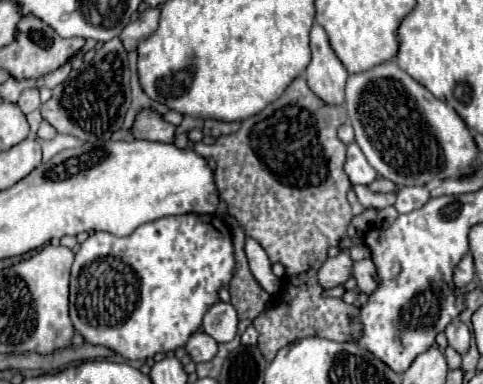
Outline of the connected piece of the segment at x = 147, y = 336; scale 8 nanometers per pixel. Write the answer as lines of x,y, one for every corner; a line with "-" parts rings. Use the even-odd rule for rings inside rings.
176,215
140,225
128,237
96,231
80,245
70,277
70,317
78,333
92,343
104,345
126,359
148,359
156,353
176,351
202,325
204,313
220,301
218,291
228,289
236,271
230,229
218,215

